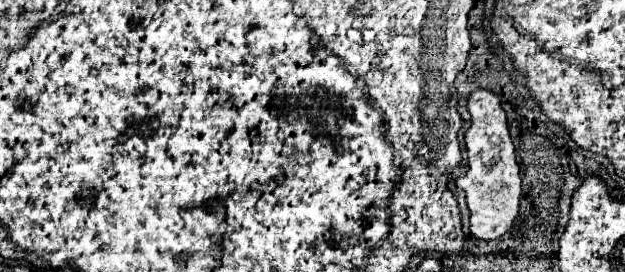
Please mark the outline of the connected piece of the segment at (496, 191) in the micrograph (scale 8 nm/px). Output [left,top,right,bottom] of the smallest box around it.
[457,90,521,240]

